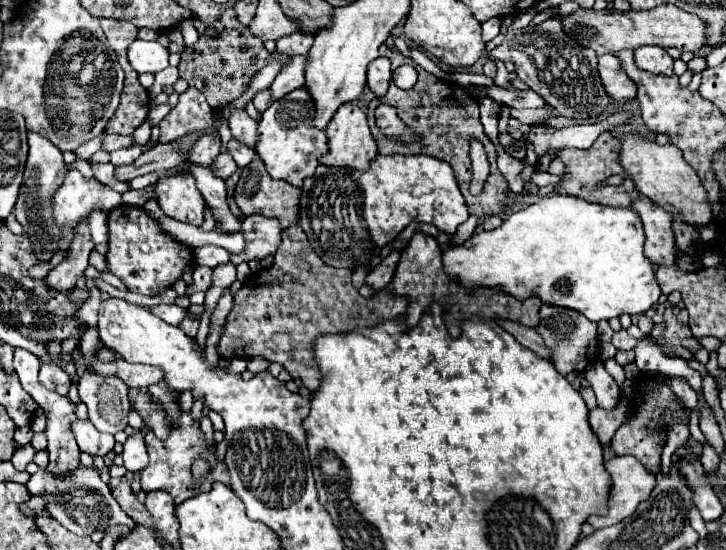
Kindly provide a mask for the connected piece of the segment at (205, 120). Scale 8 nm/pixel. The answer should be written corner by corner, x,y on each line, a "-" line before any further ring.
188,88
180,94
178,104
160,122
160,142
172,142
190,134
192,130
210,130
214,122
214,112
204,100
198,88

